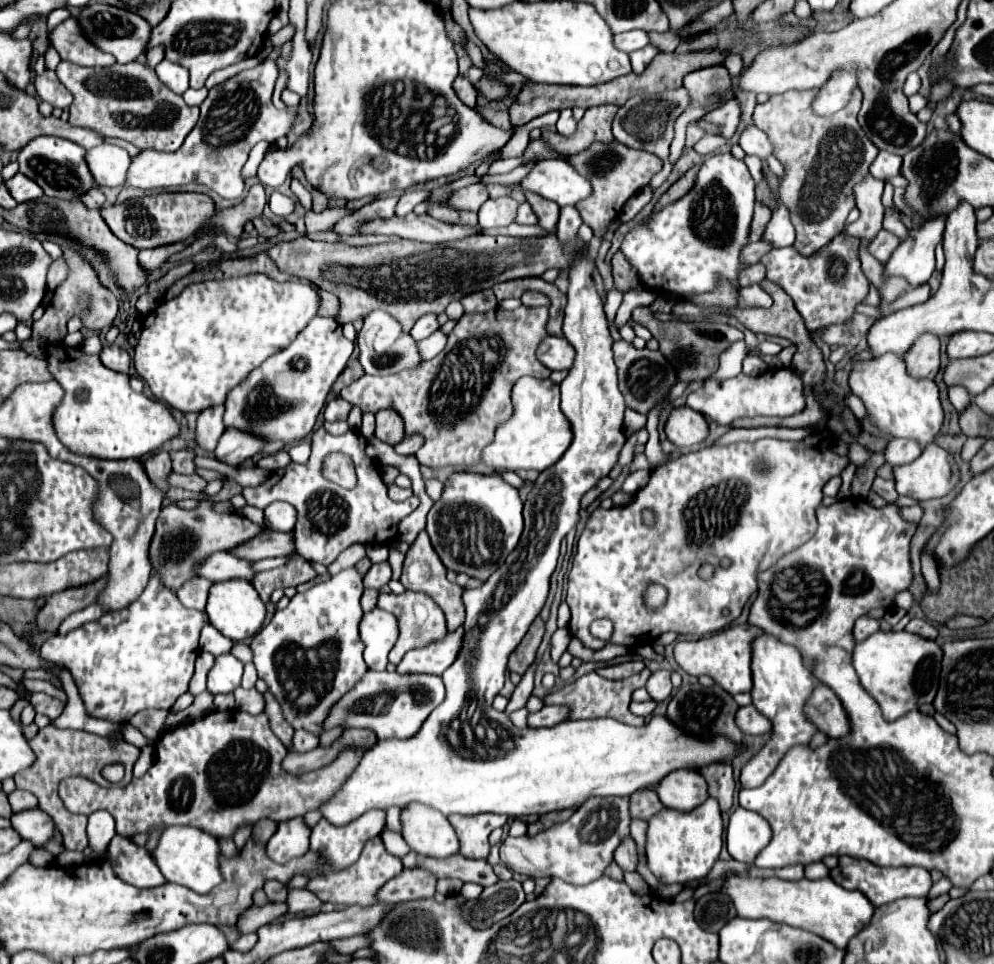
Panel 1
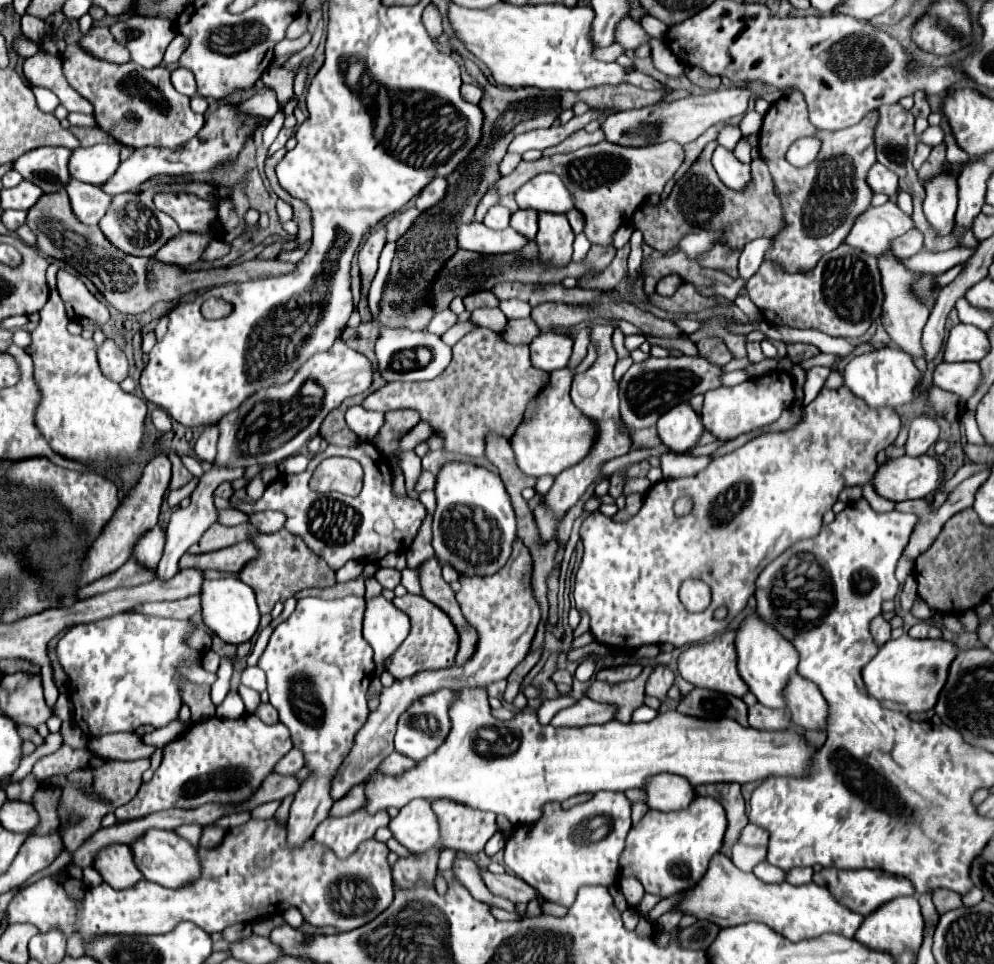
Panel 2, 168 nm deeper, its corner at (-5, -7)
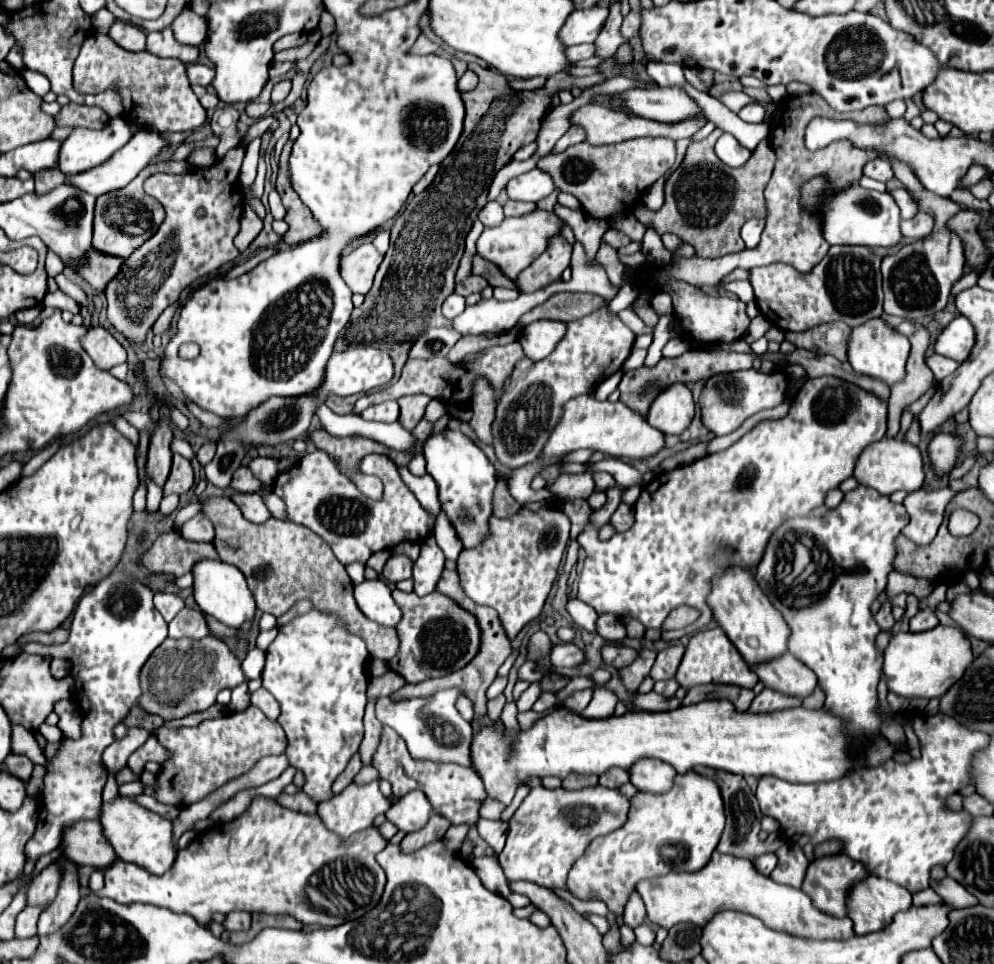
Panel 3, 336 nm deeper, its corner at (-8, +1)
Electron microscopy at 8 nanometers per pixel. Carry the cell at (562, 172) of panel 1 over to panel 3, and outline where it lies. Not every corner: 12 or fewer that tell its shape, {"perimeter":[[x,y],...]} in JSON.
{"perimeter":[[538,168],[506,184],[508,198],[538,202],[554,190]]}

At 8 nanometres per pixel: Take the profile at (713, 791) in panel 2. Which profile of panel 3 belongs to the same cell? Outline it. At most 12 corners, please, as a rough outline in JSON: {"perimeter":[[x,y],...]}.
{"perimeter":[[694,766],[724,798],[726,830],[718,852],[754,864],[762,812],[746,780]]}

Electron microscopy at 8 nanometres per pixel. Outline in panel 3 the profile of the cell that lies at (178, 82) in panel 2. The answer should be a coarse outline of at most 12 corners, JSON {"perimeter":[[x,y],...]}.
{"perimeter":[[194,62],[188,64],[192,84],[210,86],[214,68]]}

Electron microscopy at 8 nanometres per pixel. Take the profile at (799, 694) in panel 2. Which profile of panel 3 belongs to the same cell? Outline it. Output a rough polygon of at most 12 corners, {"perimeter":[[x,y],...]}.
{"perimeter":[[788,652],[752,670],[768,688],[806,698],[816,674]]}

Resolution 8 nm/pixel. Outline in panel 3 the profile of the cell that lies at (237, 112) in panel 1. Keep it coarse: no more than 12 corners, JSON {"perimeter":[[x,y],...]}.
{"perimeter":[[142,130],[68,182],[92,196],[124,188],[168,146]]}

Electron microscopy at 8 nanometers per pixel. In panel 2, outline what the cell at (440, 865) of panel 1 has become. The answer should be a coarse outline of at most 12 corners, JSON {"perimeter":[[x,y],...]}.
{"perimeter":[[481,870],[491,894],[511,902],[529,902],[539,894],[513,874]]}

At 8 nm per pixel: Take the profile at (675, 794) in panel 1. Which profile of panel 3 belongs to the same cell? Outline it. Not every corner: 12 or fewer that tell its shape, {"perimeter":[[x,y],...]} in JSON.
{"perimeter":[[654,758],[628,768],[640,792],[670,790],[676,770]]}

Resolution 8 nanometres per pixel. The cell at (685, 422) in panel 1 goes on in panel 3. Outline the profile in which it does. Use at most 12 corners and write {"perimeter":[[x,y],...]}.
{"perimeter":[[672,384],[654,398],[648,424],[682,434],[694,416],[692,392]]}

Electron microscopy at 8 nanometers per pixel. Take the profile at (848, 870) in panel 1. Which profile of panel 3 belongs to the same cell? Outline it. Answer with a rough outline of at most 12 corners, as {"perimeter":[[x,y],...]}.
{"perimeter":[[844,854],[814,860],[802,892],[824,914],[846,916],[846,894],[868,870]]}

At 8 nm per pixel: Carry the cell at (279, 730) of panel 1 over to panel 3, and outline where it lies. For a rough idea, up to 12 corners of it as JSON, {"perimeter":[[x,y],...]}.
{"perimeter":[[264,688],[252,692],[252,704],[270,718],[280,714],[276,698]]}

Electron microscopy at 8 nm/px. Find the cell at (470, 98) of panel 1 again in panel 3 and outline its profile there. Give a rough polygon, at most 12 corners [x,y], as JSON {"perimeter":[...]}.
{"perimeter":[[466,70],[458,78],[458,90],[472,90],[478,76],[472,70]]}

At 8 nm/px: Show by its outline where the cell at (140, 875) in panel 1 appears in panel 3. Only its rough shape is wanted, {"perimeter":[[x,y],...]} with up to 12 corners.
{"perimeter":[[98,820],[66,826],[60,850],[78,866],[118,860]]}

